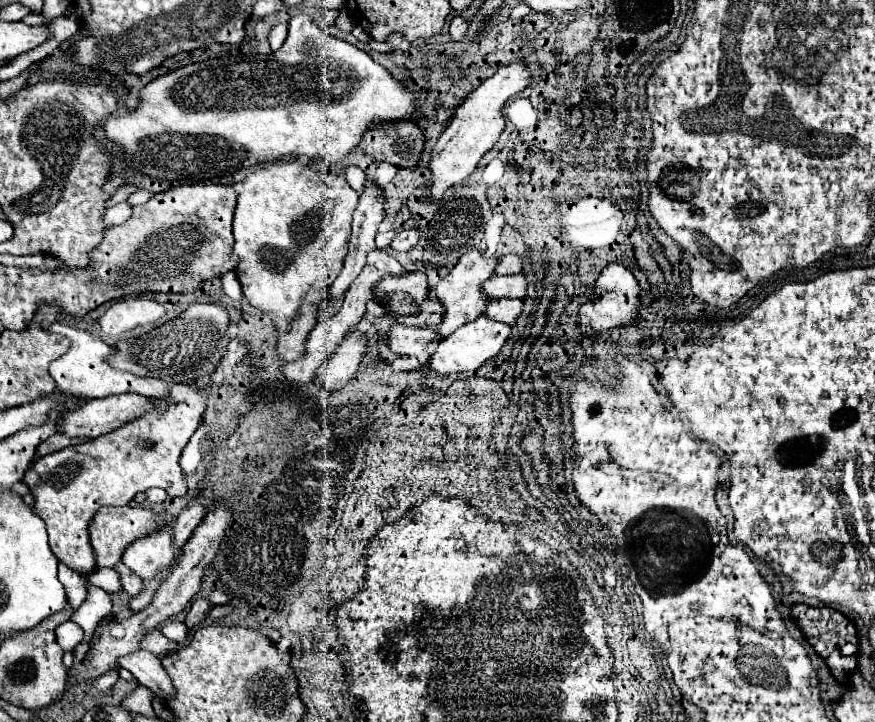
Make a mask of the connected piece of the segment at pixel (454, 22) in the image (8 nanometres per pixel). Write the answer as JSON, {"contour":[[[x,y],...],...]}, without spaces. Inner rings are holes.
{"contour":[[[453,17],[453,19],[451,19],[451,25],[449,25],[449,33],[451,33],[453,41],[461,41],[461,39],[465,37],[465,33],[467,33],[467,23],[465,23],[465,19]]]}

